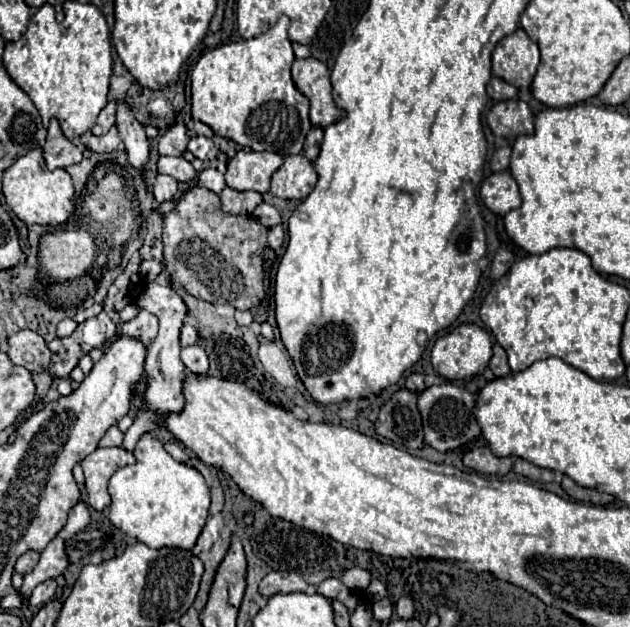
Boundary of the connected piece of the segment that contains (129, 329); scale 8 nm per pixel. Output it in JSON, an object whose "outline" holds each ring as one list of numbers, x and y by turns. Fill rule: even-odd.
{"outline":[[142,308,136,314,136,318,122,324,122,334,140,338,146,346,156,338,156,332,158,332,158,318,154,318,154,314]]}

